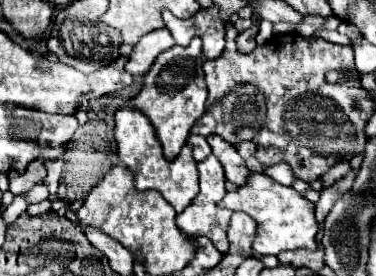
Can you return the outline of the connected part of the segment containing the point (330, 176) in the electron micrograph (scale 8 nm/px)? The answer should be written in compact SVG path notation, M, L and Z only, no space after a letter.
M336 158L336 164L333 165L322 177L323 188L331 186L334 182L341 180L350 170L351 167L347 160Z

